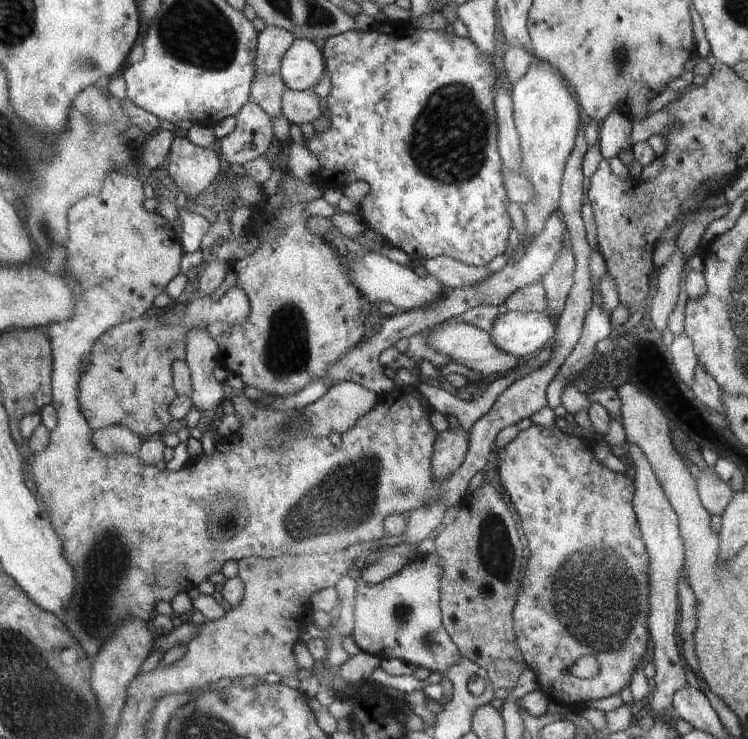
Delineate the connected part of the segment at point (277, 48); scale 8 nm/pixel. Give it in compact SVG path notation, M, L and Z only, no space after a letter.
M269 26L261 28L256 58L257 72L281 74L281 62L293 46L295 36L283 28Z

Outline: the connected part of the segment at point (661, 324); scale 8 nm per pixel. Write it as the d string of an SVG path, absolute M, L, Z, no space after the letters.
M676 246L675 251L671 254L671 258L669 258L669 261L663 266L661 273L658 275L655 294L653 294L653 298L650 298L649 319L658 333L663 335L665 339L668 336L665 321L667 316L671 314L677 301L679 285L682 282L683 266L684 258L680 249Z

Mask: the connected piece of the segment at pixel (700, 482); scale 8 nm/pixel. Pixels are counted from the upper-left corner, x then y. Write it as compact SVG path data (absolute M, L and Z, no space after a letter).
M708 467L706 472L701 472L694 482L694 486L700 504L707 510L707 513L710 516L721 516L725 506L731 499L732 491L716 476L716 470L713 467Z

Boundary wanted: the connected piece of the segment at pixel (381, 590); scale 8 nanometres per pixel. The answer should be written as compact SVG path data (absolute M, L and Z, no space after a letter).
M425 555L415 558L395 577L388 578L379 584L367 584L357 580L357 600L355 600L354 630L352 637L363 652L374 654L381 660L399 658L419 668L426 668L448 678L448 671L463 658L452 636L445 629L442 609L440 608L440 577L443 567L437 557Z

